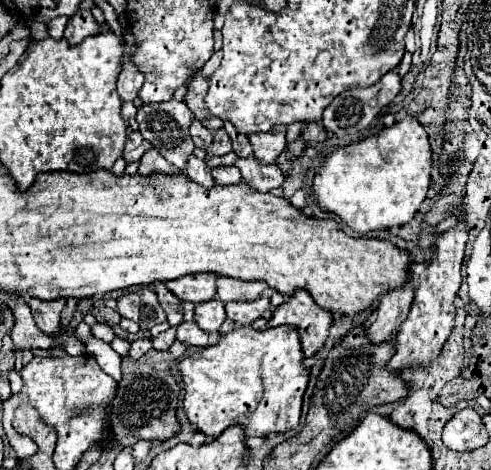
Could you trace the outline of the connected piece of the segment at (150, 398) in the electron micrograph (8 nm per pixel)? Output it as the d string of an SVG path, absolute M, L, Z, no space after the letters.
M175 341L167 351L151 349L137 361L123 357L123 365L121 365L123 381L113 401L113 415L111 415L115 439L123 447L129 447L141 439L165 441L179 433L181 427L175 417L175 409L179 401L179 385L171 375L171 363L175 361L175 357L183 357L185 351L187 345Z

